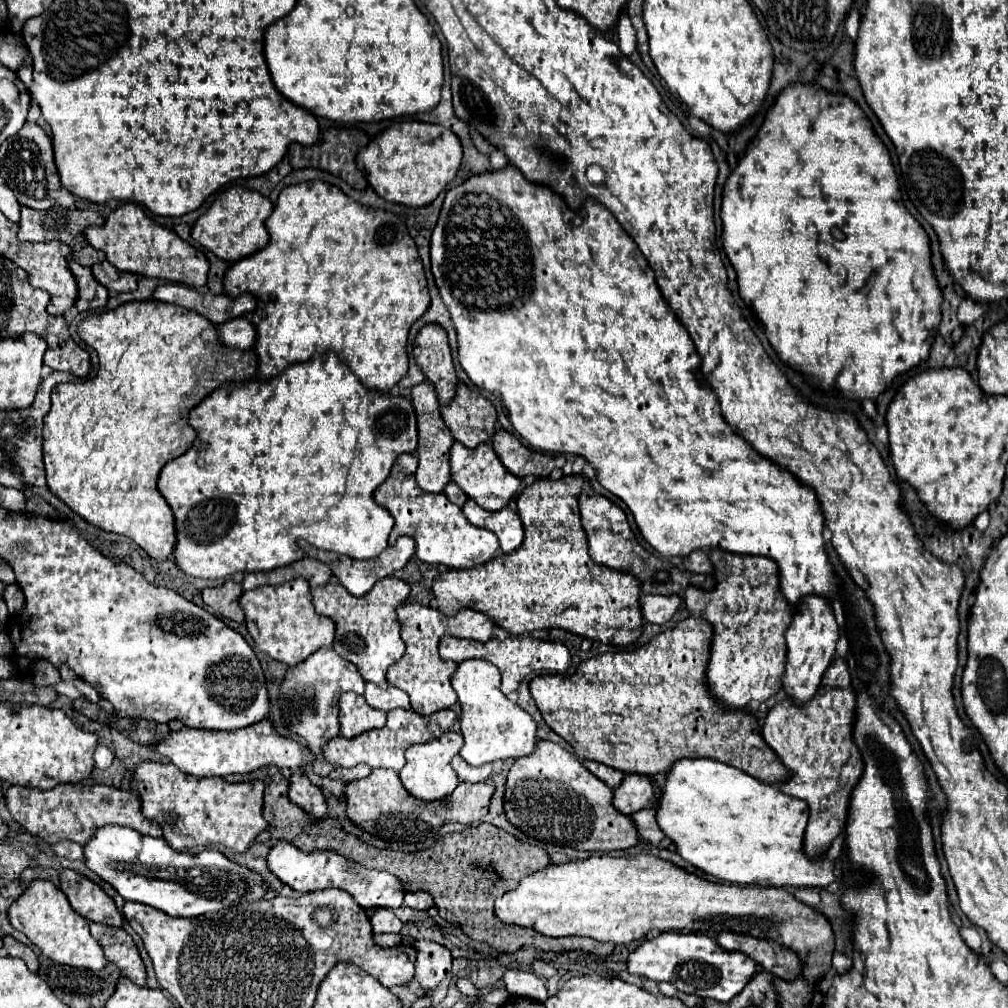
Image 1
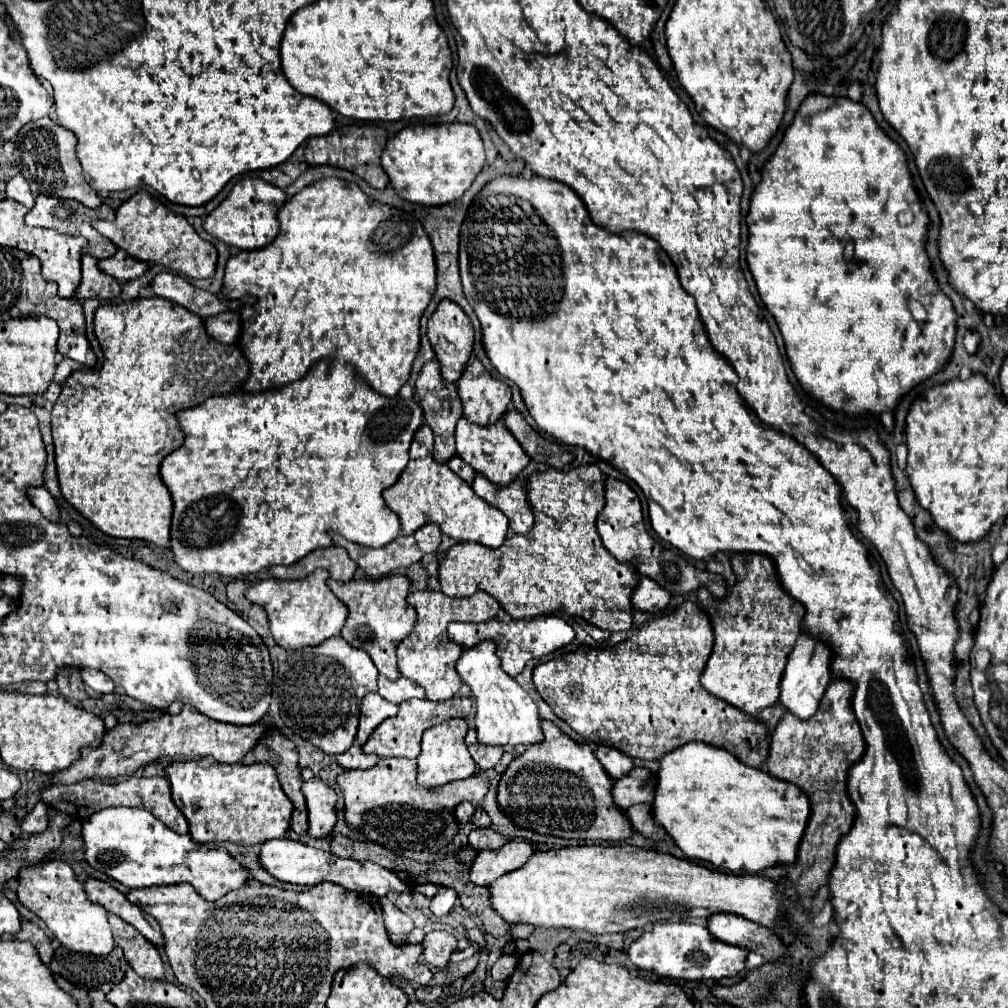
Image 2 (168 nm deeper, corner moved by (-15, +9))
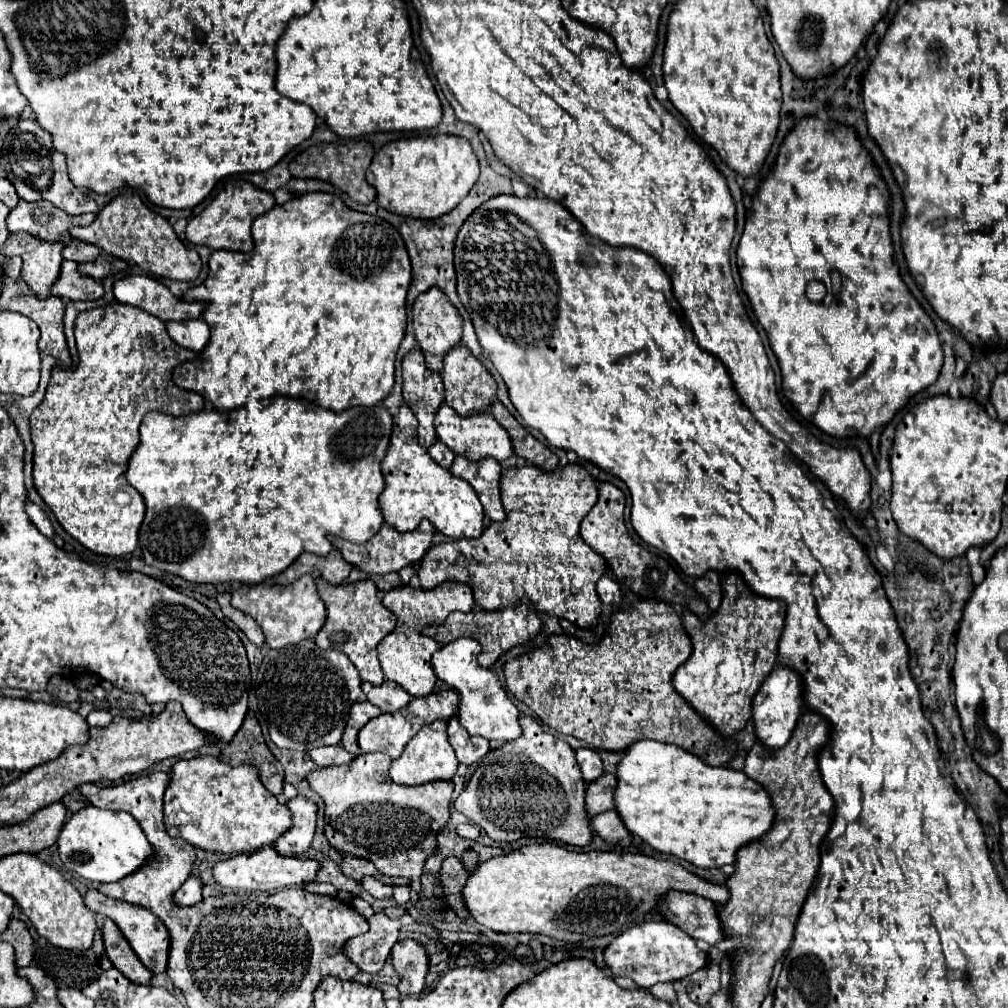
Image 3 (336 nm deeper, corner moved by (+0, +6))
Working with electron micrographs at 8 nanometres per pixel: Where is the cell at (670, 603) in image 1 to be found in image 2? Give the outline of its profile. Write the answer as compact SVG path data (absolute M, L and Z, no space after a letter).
M648 578L640 580L632 596L632 604L638 610L650 612L650 614L660 614L660 610L666 610L670 606L670 600L672 600L670 592L666 592L654 580L648 580Z

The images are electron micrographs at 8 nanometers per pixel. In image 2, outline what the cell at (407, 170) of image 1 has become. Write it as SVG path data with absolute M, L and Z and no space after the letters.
M410 124L386 142L382 168L396 194L422 206L442 206L458 200L484 166L484 146L472 124Z

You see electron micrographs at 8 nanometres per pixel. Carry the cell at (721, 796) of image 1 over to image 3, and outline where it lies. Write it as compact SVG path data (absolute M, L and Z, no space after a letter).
M659 741L631 743L623 751L623 757L615 769L615 811L619 813L627 831L641 837L653 849L681 857L697 867L733 865L737 849L743 843L765 835L765 831L769 831L773 823L775 811L771 807L769 793L763 787L759 787L741 771L733 771L727 767L709 767L701 763L701 759L697 759L695 755L689 755L689 751L681 751L681 747L677 745Z

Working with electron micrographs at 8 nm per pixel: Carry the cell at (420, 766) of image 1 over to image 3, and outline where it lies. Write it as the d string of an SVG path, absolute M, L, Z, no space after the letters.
M433 721L425 727L421 727L419 733L407 743L403 755L391 763L389 777L399 785L423 785L423 783L429 783L429 781L439 781L439 779L449 781L449 779L453 779L459 761L455 757L451 743L447 741L445 727L447 727L445 721Z

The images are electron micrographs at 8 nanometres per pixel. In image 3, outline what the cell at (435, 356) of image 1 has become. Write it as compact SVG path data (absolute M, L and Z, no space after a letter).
M431 287L431 291L421 293L417 297L417 301L413 303L413 327L415 327L417 343L425 353L427 367L431 371L441 371L443 357L445 357L447 349L455 347L461 341L463 319L459 315L459 311L455 309L455 305L447 299L447 295L439 287Z

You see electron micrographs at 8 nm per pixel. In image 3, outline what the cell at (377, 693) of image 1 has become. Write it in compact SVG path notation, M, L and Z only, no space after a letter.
M383 681L377 687L371 683L363 683L363 693L367 695L369 703L381 709L381 713L395 713L411 701L411 695L395 681Z

